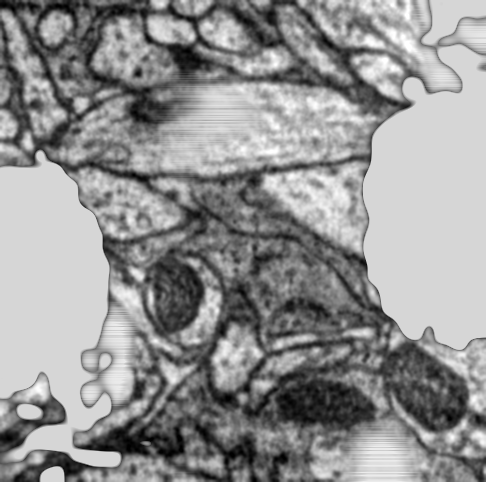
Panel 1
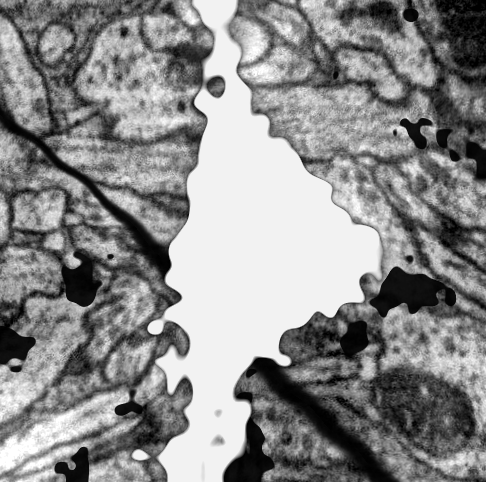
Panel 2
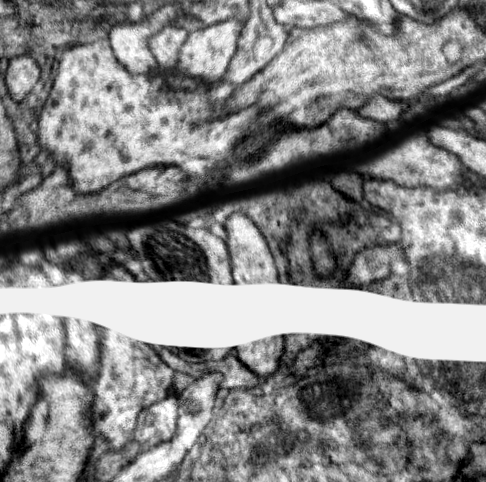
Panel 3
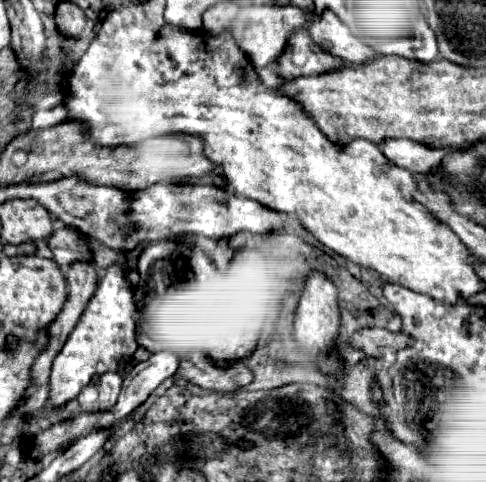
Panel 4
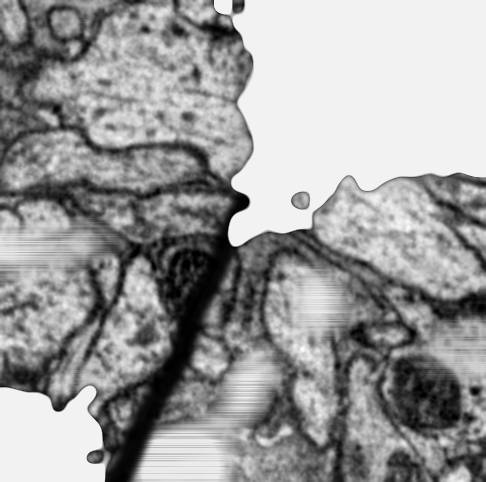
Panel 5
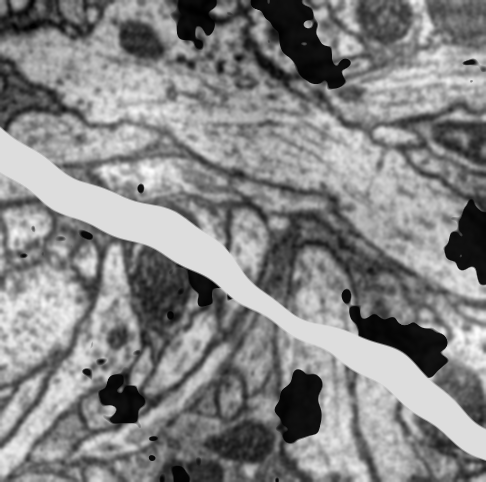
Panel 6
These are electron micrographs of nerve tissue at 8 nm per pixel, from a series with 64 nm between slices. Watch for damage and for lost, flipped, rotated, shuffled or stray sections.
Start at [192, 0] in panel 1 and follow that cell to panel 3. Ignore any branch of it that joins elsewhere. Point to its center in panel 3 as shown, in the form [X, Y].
[166, 47]

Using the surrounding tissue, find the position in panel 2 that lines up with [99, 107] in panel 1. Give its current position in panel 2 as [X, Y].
[93, 121]

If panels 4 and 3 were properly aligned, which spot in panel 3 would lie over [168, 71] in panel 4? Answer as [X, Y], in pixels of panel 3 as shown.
[124, 107]

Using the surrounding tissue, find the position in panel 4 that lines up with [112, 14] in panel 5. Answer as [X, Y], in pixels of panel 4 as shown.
[113, 12]

